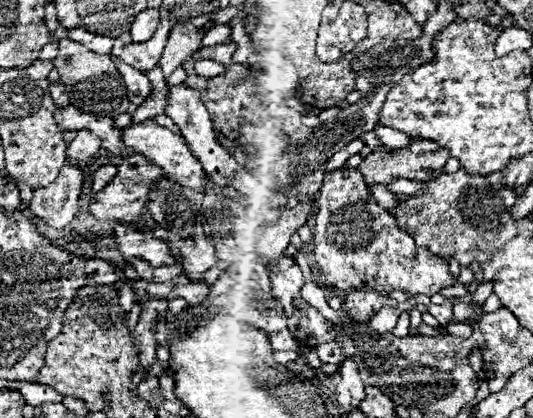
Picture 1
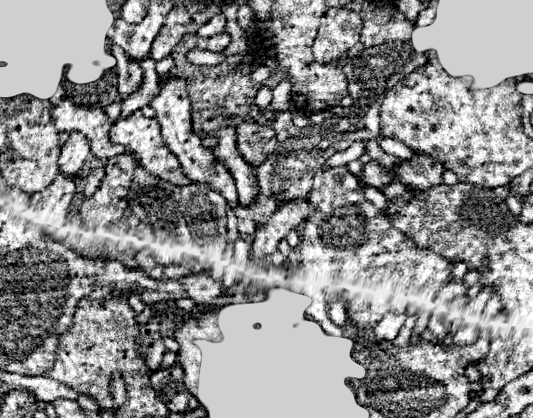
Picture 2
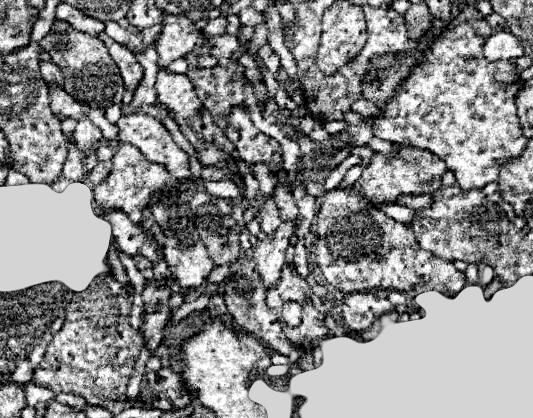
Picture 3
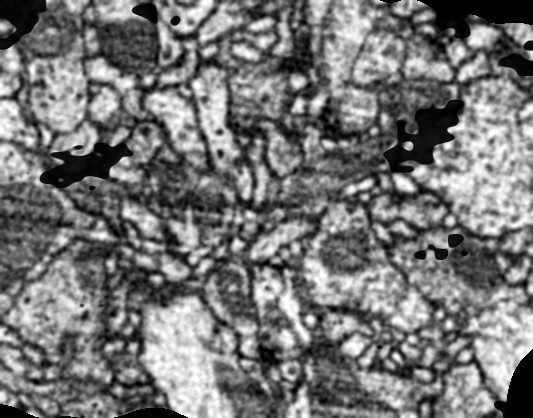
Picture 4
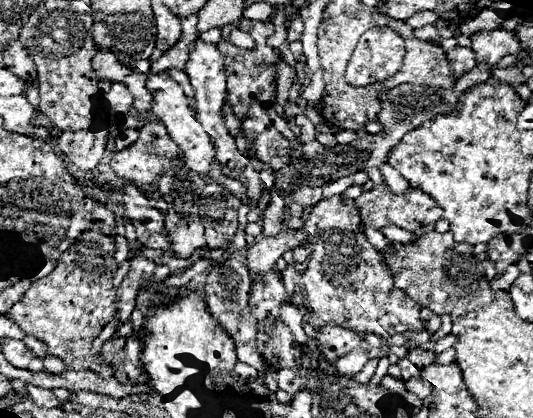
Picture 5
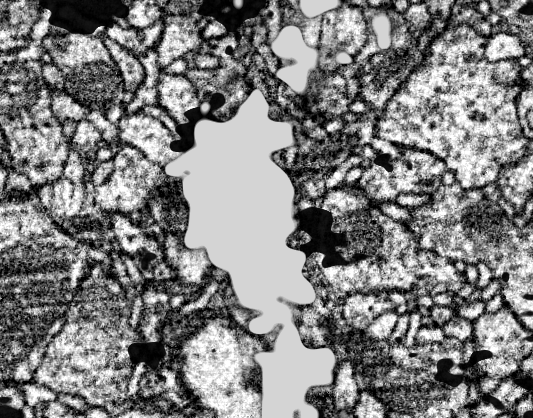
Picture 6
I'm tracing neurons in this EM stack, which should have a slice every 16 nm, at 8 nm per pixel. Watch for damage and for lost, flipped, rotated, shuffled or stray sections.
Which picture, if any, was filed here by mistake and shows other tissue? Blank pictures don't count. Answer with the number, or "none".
none

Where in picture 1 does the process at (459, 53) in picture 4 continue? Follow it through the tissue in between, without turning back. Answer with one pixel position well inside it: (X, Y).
(422, 7)

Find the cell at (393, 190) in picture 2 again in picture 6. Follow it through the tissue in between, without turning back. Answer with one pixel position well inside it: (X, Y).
(413, 201)

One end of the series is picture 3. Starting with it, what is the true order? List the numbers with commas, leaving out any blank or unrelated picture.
3, 6, 5, 1, 4, 2

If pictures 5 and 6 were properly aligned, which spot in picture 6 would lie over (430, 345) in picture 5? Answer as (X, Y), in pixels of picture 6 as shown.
(475, 297)

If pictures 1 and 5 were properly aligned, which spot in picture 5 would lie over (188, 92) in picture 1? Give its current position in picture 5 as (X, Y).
(215, 55)

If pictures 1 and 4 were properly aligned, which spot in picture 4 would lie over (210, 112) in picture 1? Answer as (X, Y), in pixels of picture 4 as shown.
(231, 94)

